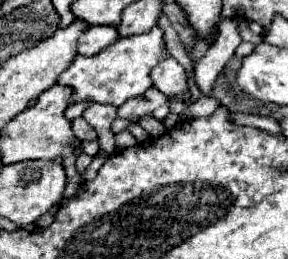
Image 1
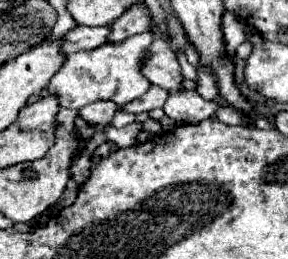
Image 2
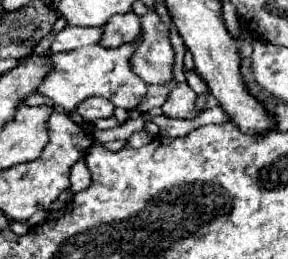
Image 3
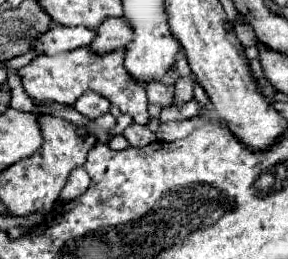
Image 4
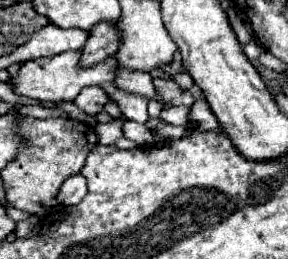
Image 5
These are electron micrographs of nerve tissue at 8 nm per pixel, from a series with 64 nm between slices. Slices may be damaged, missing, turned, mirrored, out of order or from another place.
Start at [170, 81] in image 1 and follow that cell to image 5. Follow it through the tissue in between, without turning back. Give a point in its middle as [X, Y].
[145, 43]

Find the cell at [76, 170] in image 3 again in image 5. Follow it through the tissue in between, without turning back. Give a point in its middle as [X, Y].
[75, 189]

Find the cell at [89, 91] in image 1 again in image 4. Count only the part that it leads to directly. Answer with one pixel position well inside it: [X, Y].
[64, 78]

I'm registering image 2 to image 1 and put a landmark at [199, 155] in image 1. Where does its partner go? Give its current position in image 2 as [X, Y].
[199, 155]

